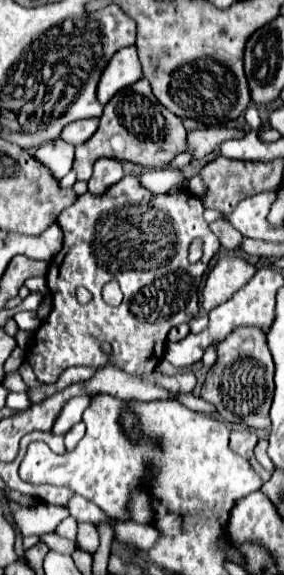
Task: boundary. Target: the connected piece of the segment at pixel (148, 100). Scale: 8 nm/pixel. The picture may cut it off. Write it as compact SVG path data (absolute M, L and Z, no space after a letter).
M141 79L119 93L115 93L109 103L103 109L103 115L99 119L99 129L95 135L85 141L83 145L75 147L75 161L73 171L77 173L79 181L89 181L93 173L93 163L99 157L109 157L117 161L131 161L141 167L165 167L175 155L185 151L185 137L187 131L177 115L173 115L169 109L165 109L155 95L151 93L149 81Z

